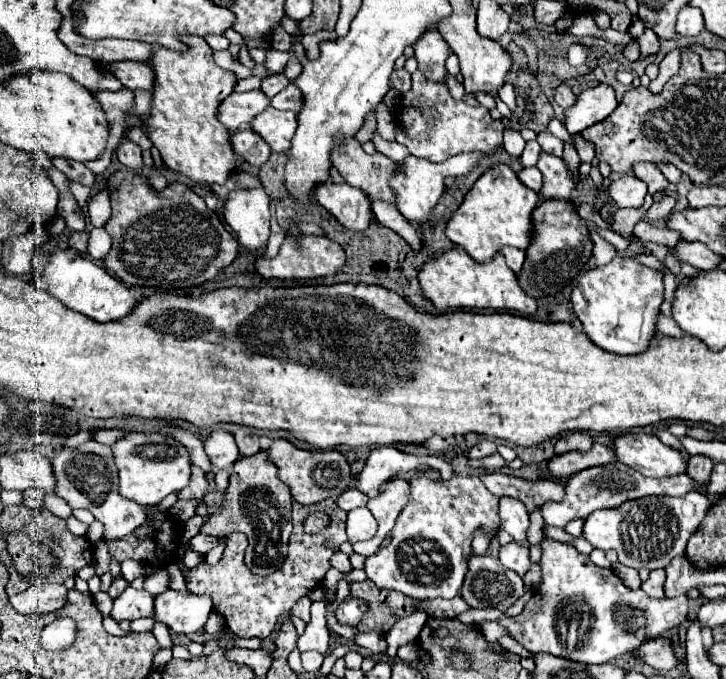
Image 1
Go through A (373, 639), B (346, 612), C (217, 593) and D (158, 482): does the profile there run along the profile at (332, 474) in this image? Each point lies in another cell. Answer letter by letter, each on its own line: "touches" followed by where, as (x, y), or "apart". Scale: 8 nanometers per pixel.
A: apart
B: apart
C: touches (317, 502)
D: apart

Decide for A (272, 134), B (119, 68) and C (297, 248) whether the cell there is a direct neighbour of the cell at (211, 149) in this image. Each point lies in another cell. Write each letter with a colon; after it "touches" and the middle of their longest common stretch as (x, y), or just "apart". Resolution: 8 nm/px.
A: apart
B: touches (154, 75)
C: apart

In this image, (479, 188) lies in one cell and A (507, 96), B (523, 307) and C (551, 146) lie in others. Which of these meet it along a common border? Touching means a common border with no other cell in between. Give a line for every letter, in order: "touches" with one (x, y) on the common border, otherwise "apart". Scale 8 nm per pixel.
A: apart
B: touches (473, 258)
C: apart

